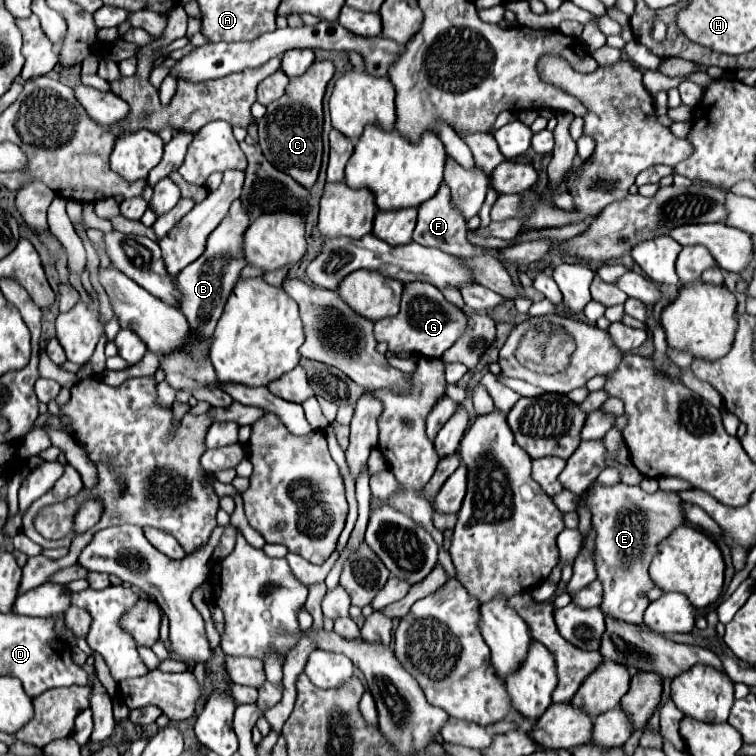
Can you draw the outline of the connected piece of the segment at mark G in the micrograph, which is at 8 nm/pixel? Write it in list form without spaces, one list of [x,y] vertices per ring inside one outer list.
[[[416,281],[416,283],[404,285],[400,313],[374,323],[374,335],[378,343],[386,341],[388,351],[392,353],[408,351],[408,353],[418,353],[422,357],[442,357],[442,353],[450,349],[450,345],[454,345],[458,335],[462,335],[464,327],[466,327],[464,311],[460,311],[458,307],[452,307],[444,299],[438,287]]]

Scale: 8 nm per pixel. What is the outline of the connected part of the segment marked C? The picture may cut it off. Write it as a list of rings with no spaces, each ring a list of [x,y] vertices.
[[[314,61],[312,67],[300,77],[292,77],[284,95],[272,101],[266,115],[258,121],[260,147],[264,157],[286,175],[292,175],[302,187],[316,183],[322,163],[322,99],[326,85],[334,75],[332,61]]]

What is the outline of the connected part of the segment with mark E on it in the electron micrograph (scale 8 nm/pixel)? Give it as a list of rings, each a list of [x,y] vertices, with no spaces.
[[[592,483],[586,503],[592,511],[592,525],[598,533],[594,561],[598,579],[604,585],[604,601],[600,609],[616,619],[642,623],[642,615],[650,605],[646,595],[654,587],[648,567],[658,545],[672,535],[674,529],[686,523],[682,499],[674,491],[658,489],[656,493],[646,493],[638,485],[630,487],[618,483],[614,487],[604,487],[600,483]]]

